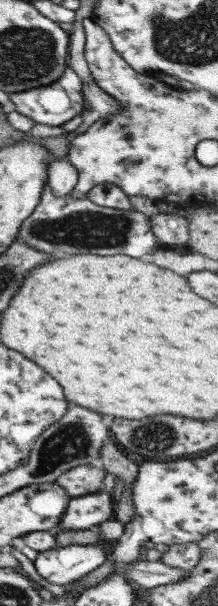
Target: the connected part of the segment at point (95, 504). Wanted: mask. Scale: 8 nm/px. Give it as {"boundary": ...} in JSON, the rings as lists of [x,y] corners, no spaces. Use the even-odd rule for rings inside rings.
{"boundary":[[[106,491],[73,497],[60,524],[50,531],[54,536],[64,531],[95,530],[96,526],[113,514],[114,498]]]}

